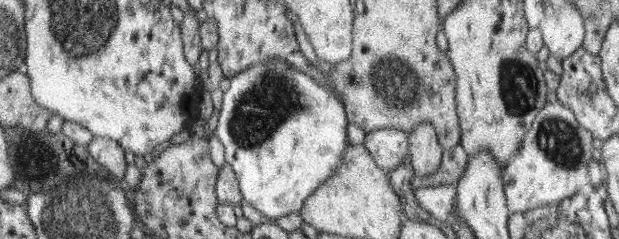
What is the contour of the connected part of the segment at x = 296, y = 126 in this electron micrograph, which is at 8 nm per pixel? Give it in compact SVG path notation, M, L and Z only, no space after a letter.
M273 57L273 59L269 58L269 60L263 63L255 63L251 65L249 69L245 69L233 75L233 77L230 78L229 89L225 93L219 93L219 95L220 100L217 104L220 109L219 120L218 127L213 137L217 138L225 149L225 162L231 165L231 168L236 174L242 197L245 198L253 208L259 210L261 214L264 214L269 219L279 220L286 214L300 212L303 204L310 198L311 194L313 194L315 190L318 190L319 186L324 184L327 178L331 178L331 176L337 172L339 164L343 162L343 156L345 156L347 146L350 145L349 139L347 139L347 124L349 120L346 116L345 104L341 102L341 99L339 99L335 93L331 93L325 85L321 85L319 81L315 81L311 75L307 75L307 73L301 71L301 69L295 69L287 59L275 59L275 57Z

